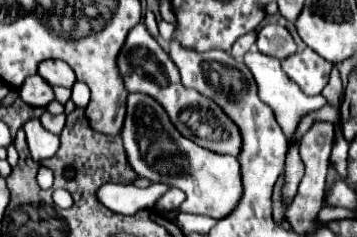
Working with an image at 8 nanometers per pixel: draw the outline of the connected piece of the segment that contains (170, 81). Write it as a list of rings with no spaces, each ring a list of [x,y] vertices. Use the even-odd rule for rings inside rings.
[[[143,23],[135,25],[131,29],[131,33],[127,35],[125,47],[123,47],[117,63],[119,63],[121,77],[125,81],[125,87],[129,91],[147,93],[149,97],[157,99],[183,137],[191,139],[193,143],[197,143],[197,145],[201,145],[209,151],[229,153],[233,157],[239,157],[239,153],[241,153],[241,133],[237,131],[237,125],[233,125],[233,121],[229,121],[229,117],[225,117],[225,111],[215,101],[209,101],[205,95],[197,93],[195,89],[191,91],[191,89],[185,89],[181,85],[177,65],[161,49],[161,45],[145,29]]]

